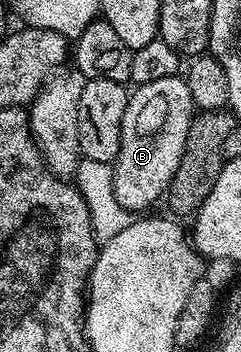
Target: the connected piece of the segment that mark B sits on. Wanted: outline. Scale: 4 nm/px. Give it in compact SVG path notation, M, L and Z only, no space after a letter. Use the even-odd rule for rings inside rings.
M182 76L152 80L138 86L135 91L130 94L124 108L120 152L112 163L112 169L116 200L120 200L124 210L144 212L170 189L172 176L176 176L176 168L180 168L180 156L184 156L184 144L188 140L188 128L196 107Z

